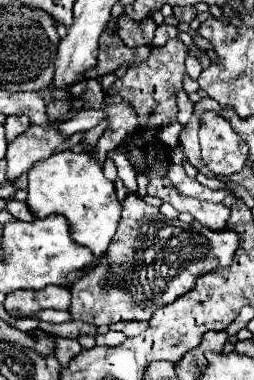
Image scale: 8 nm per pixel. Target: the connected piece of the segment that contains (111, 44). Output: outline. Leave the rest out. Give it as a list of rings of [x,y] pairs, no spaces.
[[[108,27],[99,39],[98,67],[90,69],[86,77],[102,77],[106,73],[114,73],[118,67],[130,67],[134,63],[146,61],[150,55],[150,47],[136,47],[130,49],[122,43],[114,27]]]

